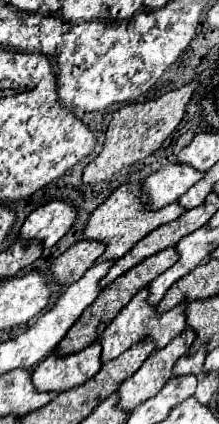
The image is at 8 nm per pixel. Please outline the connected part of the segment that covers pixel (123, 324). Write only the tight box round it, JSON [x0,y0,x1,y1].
[100,290,186,362]

